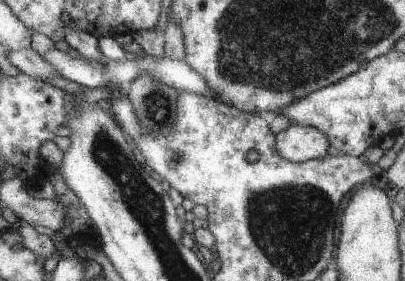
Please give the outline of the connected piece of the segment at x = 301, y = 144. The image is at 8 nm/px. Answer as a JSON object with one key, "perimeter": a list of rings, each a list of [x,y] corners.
{"perimeter":[[[291,124],[274,135],[274,152],[288,162],[309,161],[326,154],[328,139],[311,126]]]}

